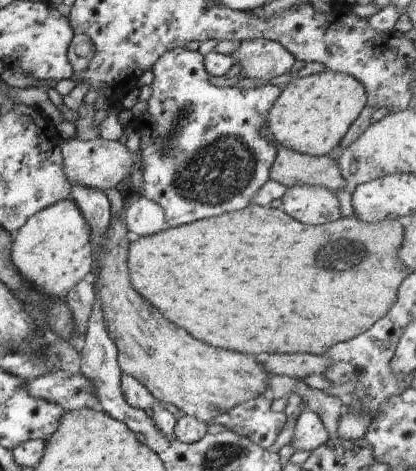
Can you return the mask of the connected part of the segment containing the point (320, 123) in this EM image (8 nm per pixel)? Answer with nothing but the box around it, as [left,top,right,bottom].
[269,70,366,156]

